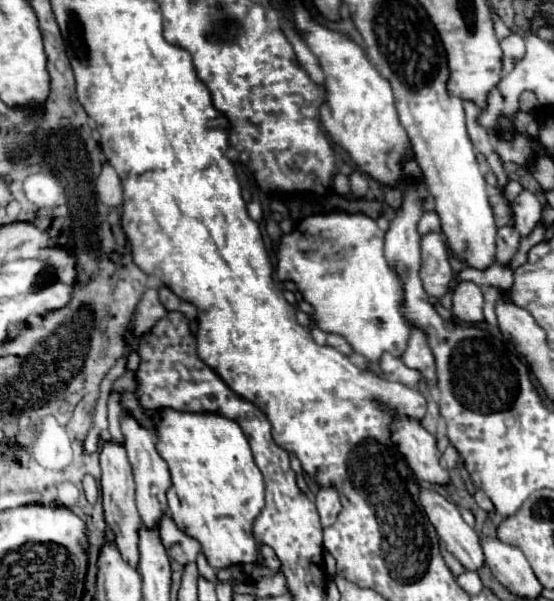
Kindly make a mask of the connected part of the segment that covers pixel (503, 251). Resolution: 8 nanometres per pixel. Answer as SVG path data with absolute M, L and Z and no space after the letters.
M505 226L497 230L497 254L495 254L495 262L501 266L509 266L511 258L517 254L521 244L521 236L515 228Z

